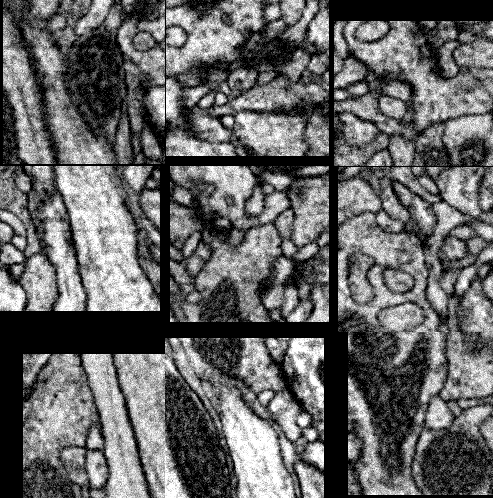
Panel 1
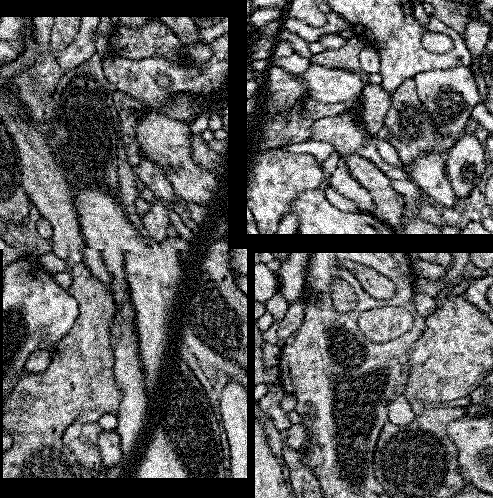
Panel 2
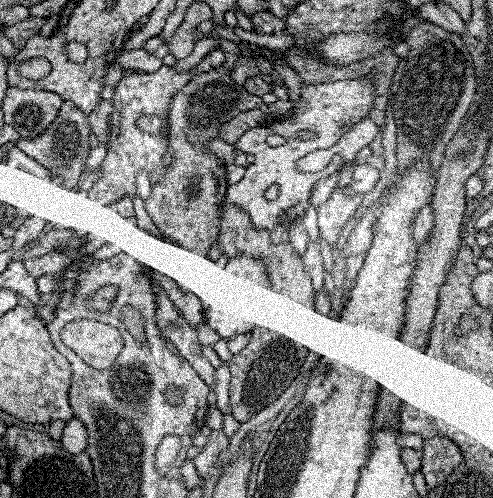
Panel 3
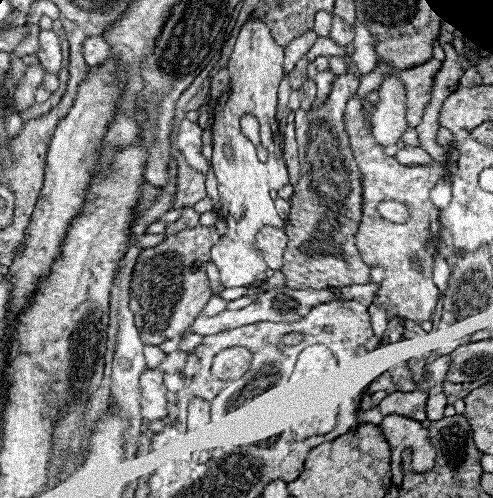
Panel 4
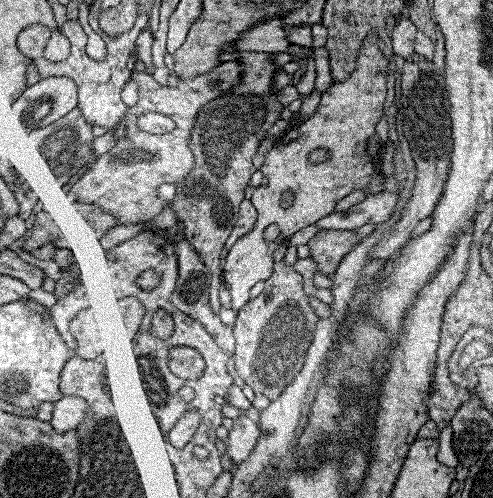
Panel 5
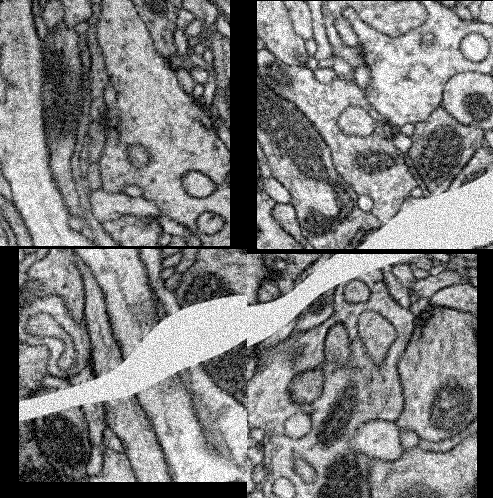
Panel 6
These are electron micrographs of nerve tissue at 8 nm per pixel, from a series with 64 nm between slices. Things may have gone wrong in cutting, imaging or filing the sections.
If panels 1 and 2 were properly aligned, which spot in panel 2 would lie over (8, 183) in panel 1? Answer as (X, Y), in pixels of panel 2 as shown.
(26, 229)

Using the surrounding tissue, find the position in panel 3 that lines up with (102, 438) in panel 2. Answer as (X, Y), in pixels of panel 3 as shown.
(420, 454)

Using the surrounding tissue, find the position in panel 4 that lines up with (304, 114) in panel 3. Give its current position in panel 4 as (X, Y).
(265, 98)

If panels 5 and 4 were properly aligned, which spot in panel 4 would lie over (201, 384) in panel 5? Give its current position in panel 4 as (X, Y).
(205, 376)

